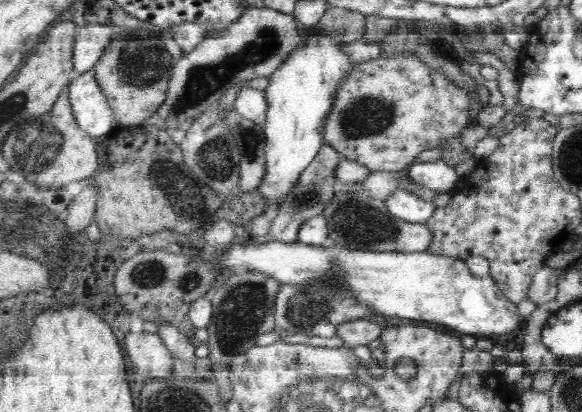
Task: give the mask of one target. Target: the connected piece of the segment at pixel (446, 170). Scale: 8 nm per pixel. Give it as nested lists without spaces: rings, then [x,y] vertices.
[[[444,160],[413,163],[406,173],[413,185],[438,192],[448,192],[461,180],[455,168]]]

